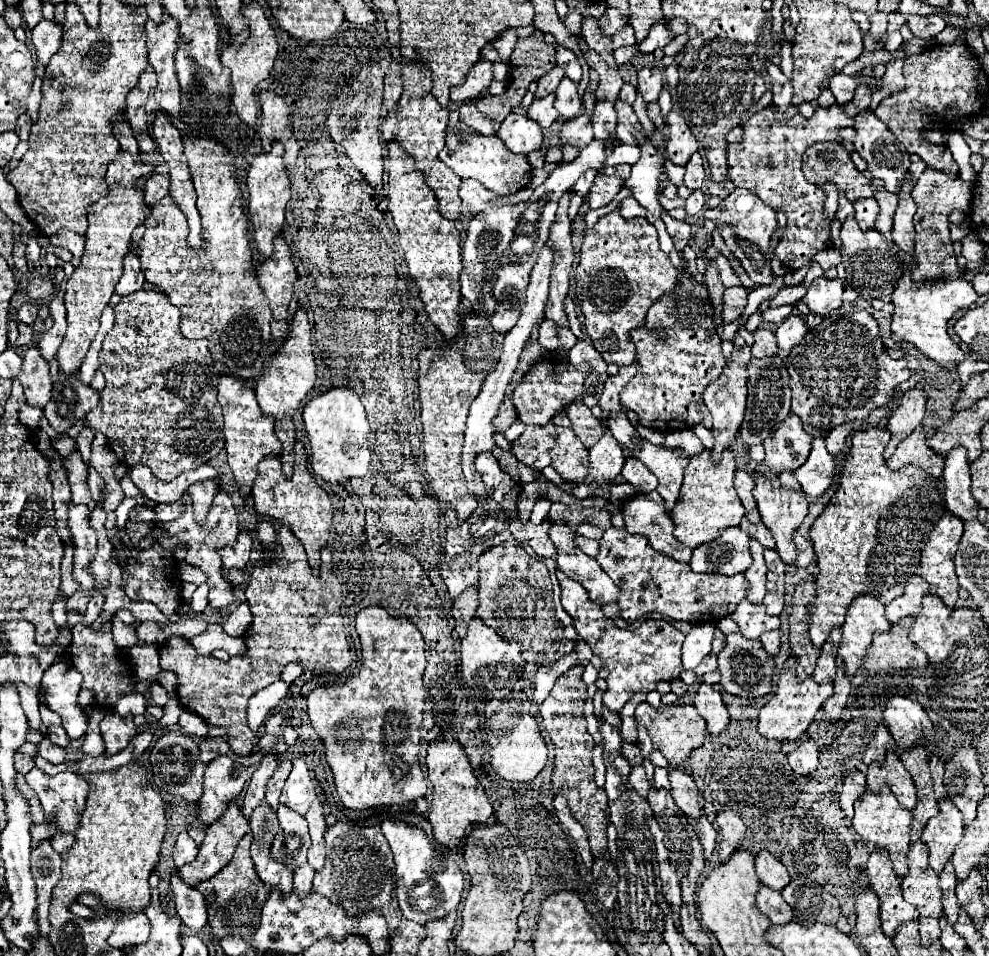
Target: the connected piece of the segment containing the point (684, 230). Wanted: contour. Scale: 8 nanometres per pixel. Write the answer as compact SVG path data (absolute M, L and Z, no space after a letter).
M666 213L662 219L664 219L666 229L668 229L668 233L670 233L672 241L674 241L674 247L682 253L684 247L688 245L688 241L690 241L690 237L692 237L690 225L688 225L686 221L676 221L676 219L672 219L668 213Z

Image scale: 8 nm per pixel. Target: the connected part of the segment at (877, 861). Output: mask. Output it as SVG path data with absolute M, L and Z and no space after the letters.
M874 849L868 857L868 879L870 887L880 897L880 919L882 919L882 931L888 937L894 937L894 931L900 923L906 923L910 919L918 917L918 909L904 901L900 879L896 877L890 857L886 855L886 849Z

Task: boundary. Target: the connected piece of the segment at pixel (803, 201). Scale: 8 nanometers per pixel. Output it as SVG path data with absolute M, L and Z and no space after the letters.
M832 105L830 109L818 107L810 119L798 113L792 119L782 121L774 119L772 109L766 107L754 113L744 123L744 141L738 145L728 145L728 175L732 183L736 187L750 189L766 205L780 207L786 211L788 225L784 231L784 239L778 243L774 253L792 271L806 265L820 249L830 247L832 241L830 223L828 219L824 219L826 195L818 185L804 179L804 173L800 169L802 153L816 141L842 143L838 131L848 123L854 123L854 119L850 119L840 109L840 105Z

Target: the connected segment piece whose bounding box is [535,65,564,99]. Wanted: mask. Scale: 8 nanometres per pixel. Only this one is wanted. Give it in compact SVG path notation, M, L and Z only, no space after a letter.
M558 65L554 69L550 69L546 75L542 75L538 80L535 99L541 99L542 97L546 97L546 95L550 95L550 93L554 93L556 87L558 87L558 83L562 81L562 77L564 77L564 71Z

